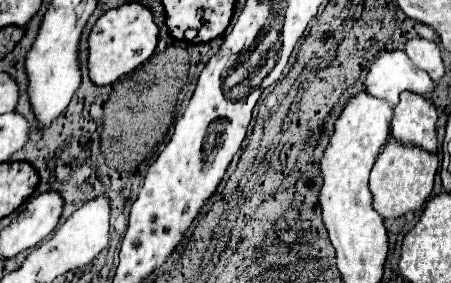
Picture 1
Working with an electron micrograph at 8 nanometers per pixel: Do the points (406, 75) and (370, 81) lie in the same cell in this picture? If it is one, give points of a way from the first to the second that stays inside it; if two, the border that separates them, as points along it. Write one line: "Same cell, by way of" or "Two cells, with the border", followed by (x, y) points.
Same cell, by way of (388, 75)

